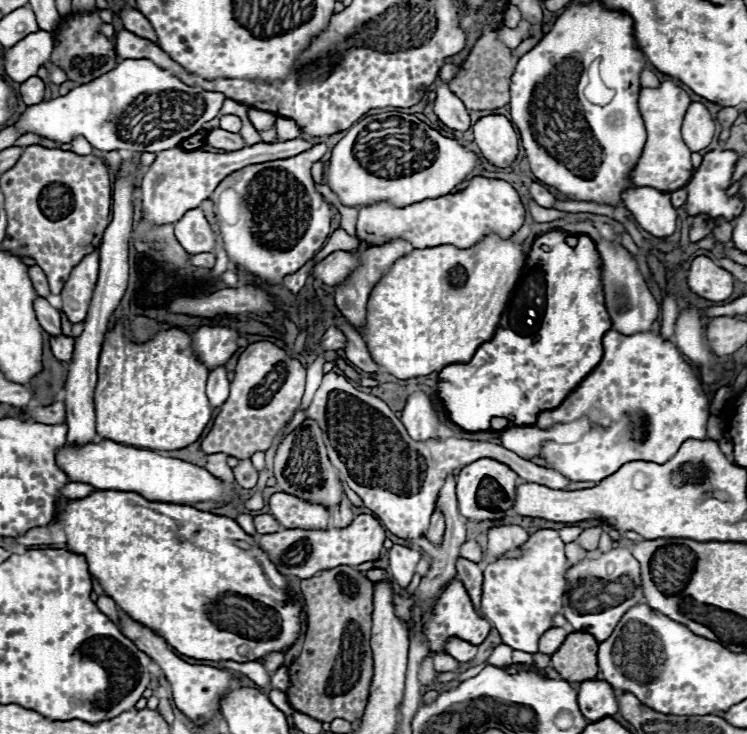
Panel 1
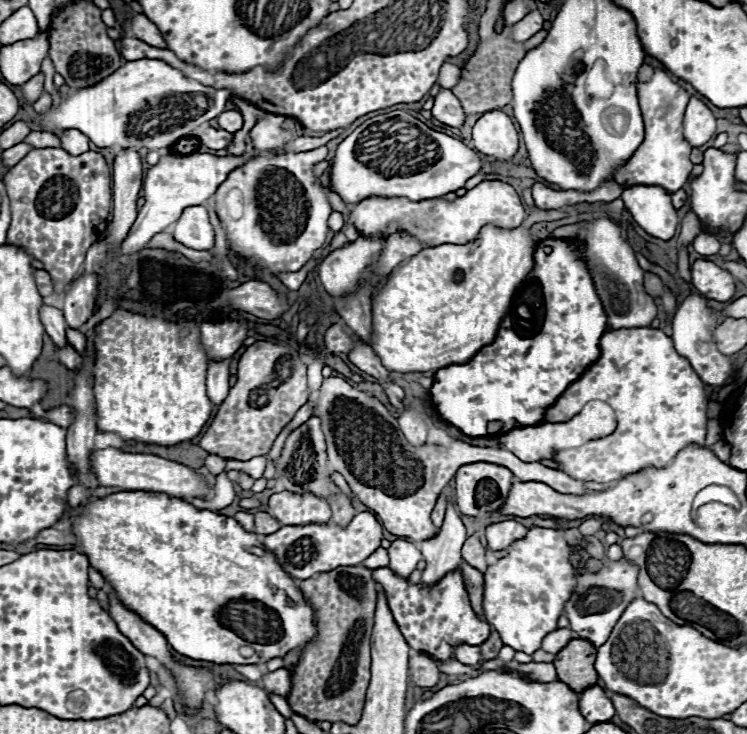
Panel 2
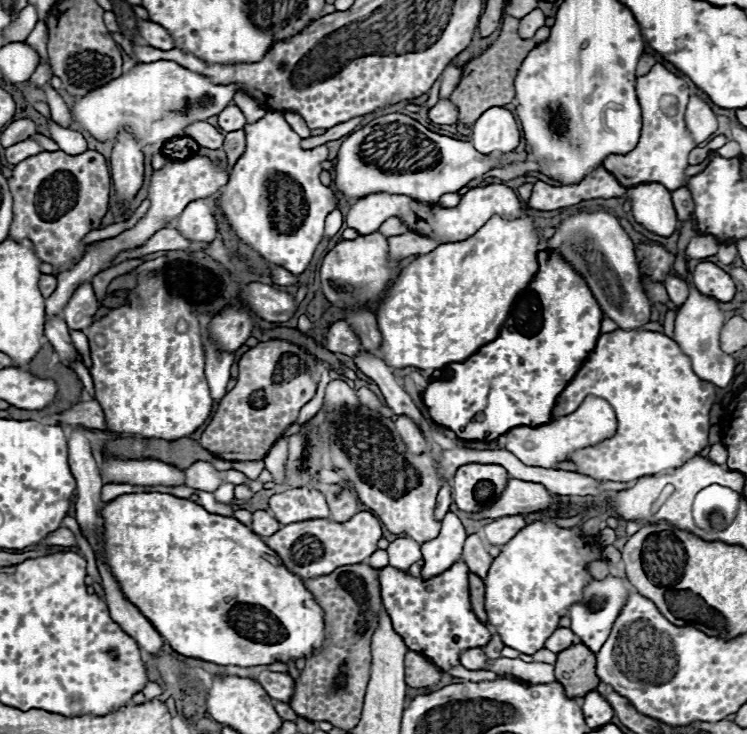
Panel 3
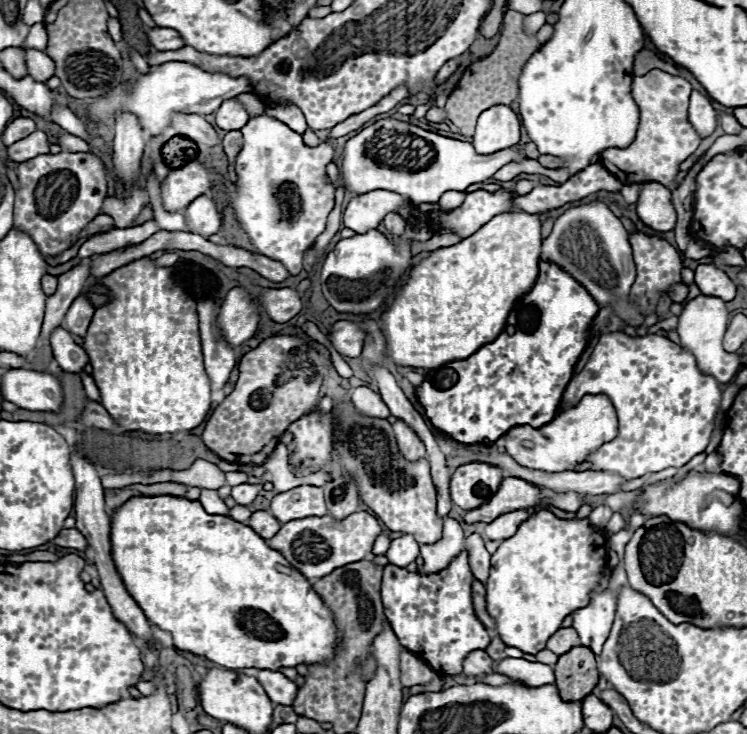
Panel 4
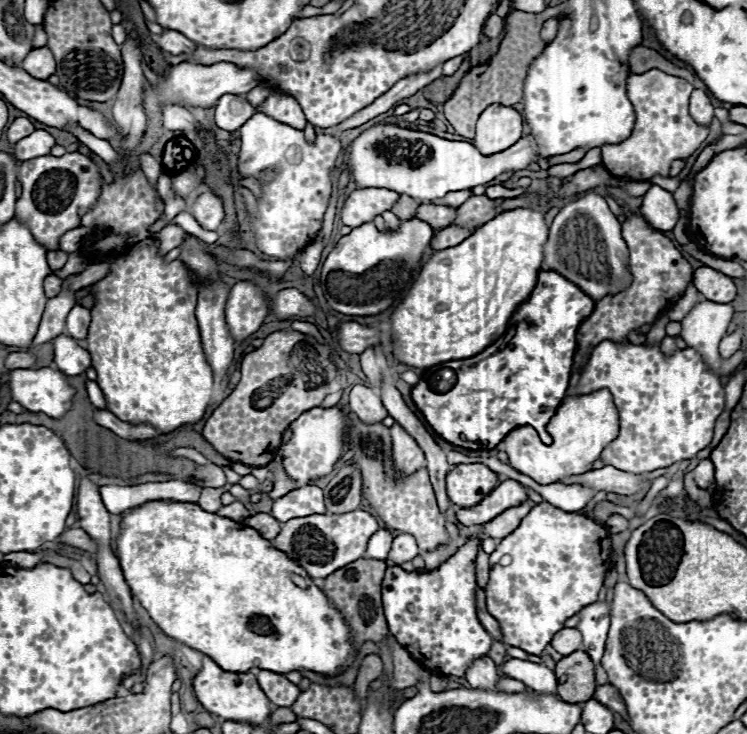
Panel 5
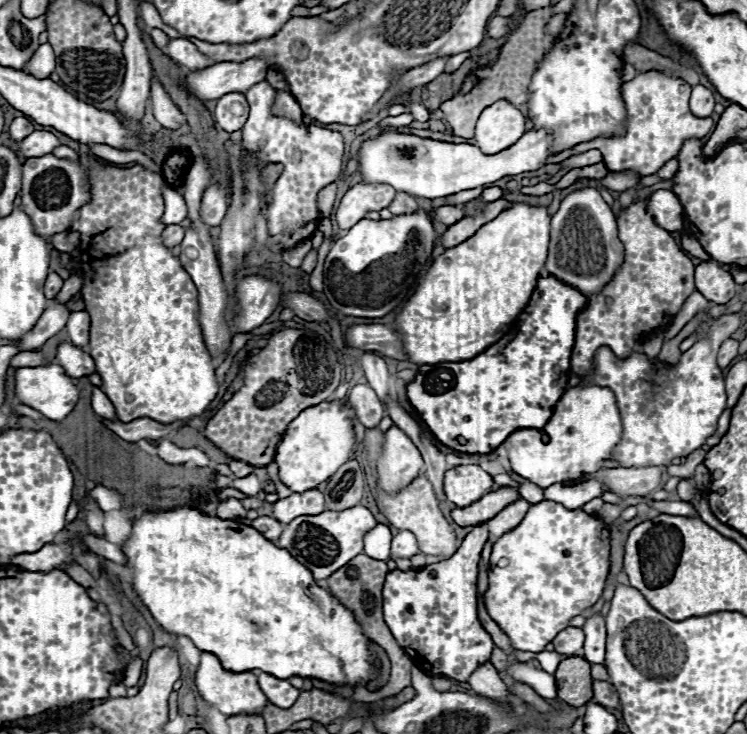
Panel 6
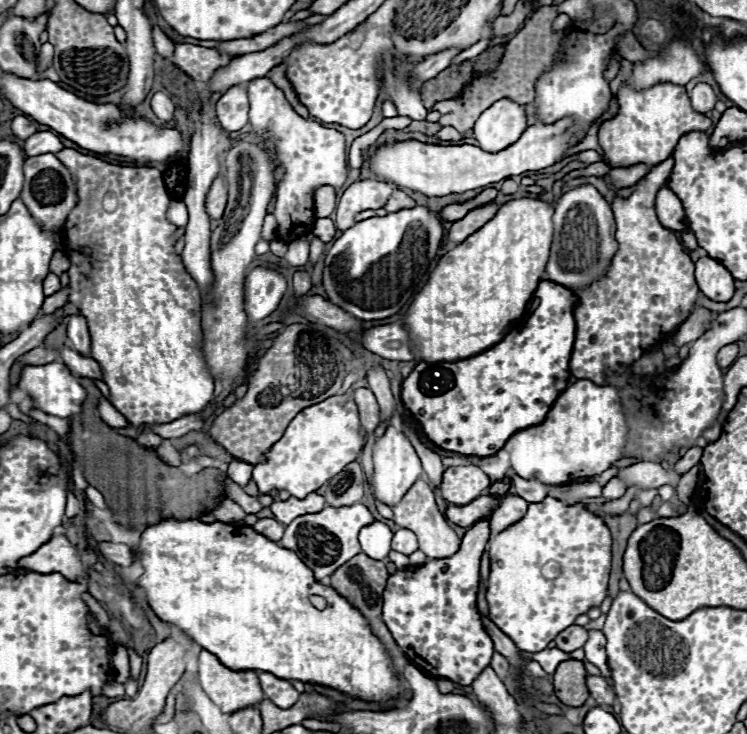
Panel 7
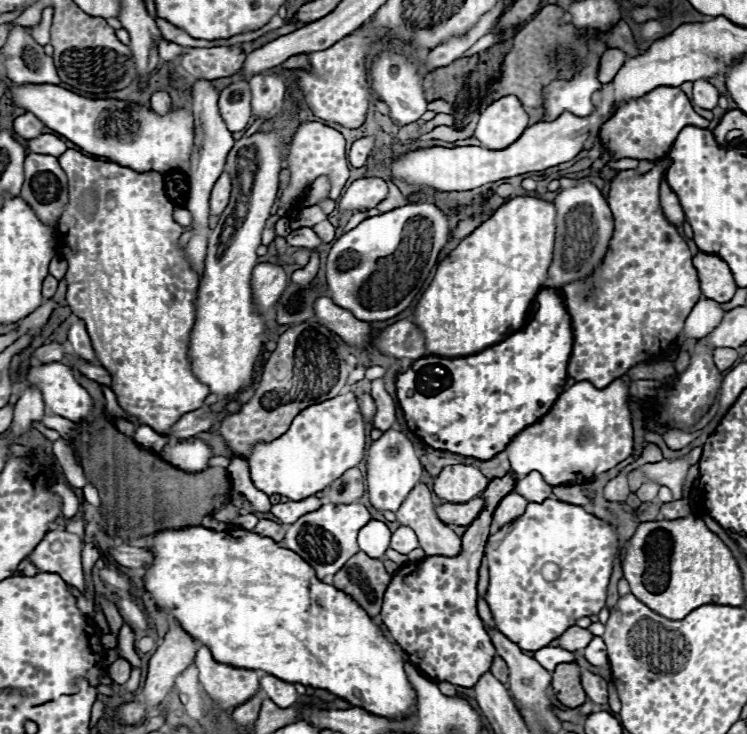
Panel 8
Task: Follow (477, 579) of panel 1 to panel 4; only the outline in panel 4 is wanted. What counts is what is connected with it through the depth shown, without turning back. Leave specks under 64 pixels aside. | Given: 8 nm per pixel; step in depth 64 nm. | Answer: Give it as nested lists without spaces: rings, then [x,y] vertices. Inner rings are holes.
[[[478,580],[474,582],[472,586],[472,598],[474,598],[474,610],[476,610],[476,616],[480,618],[480,622],[488,628],[488,630],[494,630],[496,628],[496,622],[490,618],[490,614],[486,612],[486,592],[484,592],[484,584],[480,584]]]

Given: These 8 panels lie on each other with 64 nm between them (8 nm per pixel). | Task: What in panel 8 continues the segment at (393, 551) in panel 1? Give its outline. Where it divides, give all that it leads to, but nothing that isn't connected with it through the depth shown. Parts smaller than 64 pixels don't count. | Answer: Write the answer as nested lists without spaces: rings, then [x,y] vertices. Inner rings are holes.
[[[400,526],[396,532],[392,532],[390,548],[394,548],[400,554],[408,554],[414,548],[418,548],[418,538],[416,538],[414,530],[408,528],[408,526]]]

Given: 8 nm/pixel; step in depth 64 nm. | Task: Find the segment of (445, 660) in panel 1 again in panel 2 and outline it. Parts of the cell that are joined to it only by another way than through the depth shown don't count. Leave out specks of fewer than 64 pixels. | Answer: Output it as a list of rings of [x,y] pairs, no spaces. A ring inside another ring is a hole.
[[[452,660],[452,662],[438,662],[440,666],[440,670],[444,672],[444,674],[452,674],[452,676],[480,676],[482,674],[482,670],[476,670],[476,668],[470,668],[470,666],[464,666],[464,664],[460,664],[458,660]]]

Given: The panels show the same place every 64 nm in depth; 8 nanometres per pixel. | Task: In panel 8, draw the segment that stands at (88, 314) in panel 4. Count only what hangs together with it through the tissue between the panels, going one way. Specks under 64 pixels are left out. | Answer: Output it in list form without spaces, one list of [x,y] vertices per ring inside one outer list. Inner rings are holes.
[[[74,320],[74,324],[70,326],[70,332],[68,332],[68,342],[72,344],[72,350],[74,350],[74,354],[80,360],[90,362],[90,364],[98,364],[96,354],[94,354],[94,348],[90,344],[90,338],[88,338],[88,334],[84,330],[84,322]]]

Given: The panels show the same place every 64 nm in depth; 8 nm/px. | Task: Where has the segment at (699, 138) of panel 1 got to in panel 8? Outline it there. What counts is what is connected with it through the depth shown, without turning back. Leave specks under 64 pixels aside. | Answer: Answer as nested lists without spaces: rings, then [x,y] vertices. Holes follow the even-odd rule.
[[[696,80],[694,82],[694,104],[698,104],[700,108],[712,110],[718,106],[718,90],[706,82],[706,80]]]

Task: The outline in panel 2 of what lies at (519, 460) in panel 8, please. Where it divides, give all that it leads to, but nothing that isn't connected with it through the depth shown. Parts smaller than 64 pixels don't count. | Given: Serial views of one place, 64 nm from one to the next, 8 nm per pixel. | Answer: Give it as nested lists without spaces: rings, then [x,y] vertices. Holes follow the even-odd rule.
[[[590,400],[584,404],[584,408],[574,418],[570,418],[562,424],[546,422],[546,424],[538,424],[538,426],[524,426],[524,428],[510,430],[508,434],[504,434],[504,448],[510,450],[512,454],[516,454],[522,462],[544,462],[544,460],[552,460],[558,450],[582,446],[588,440],[604,438],[604,436],[612,434],[614,430],[616,430],[614,410],[602,400]]]

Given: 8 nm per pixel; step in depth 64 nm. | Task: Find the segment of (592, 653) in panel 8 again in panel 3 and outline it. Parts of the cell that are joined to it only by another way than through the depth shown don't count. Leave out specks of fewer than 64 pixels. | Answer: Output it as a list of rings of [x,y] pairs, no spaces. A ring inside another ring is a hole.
[[[604,598],[598,610],[590,610],[586,604],[574,606],[568,614],[572,620],[572,632],[578,634],[582,644],[586,644],[592,652],[598,652],[612,630],[616,614],[620,614],[620,604],[622,600],[618,602],[618,598],[614,598],[614,604],[612,600]]]

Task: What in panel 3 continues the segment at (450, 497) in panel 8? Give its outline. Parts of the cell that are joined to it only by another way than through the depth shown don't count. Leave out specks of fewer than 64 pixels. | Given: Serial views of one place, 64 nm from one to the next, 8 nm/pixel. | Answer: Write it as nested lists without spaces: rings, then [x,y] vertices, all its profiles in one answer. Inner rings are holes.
[[[498,464],[460,466],[452,480],[452,496],[460,510],[476,512],[500,496],[508,482],[508,472]]]

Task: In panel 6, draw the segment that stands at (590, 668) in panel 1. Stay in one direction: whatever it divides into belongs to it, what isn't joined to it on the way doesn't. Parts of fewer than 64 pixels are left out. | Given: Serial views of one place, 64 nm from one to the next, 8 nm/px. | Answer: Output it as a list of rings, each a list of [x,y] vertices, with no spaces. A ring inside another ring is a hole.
[[[572,656],[562,660],[554,676],[558,686],[558,698],[566,704],[582,706],[592,698],[590,664],[584,658]]]

